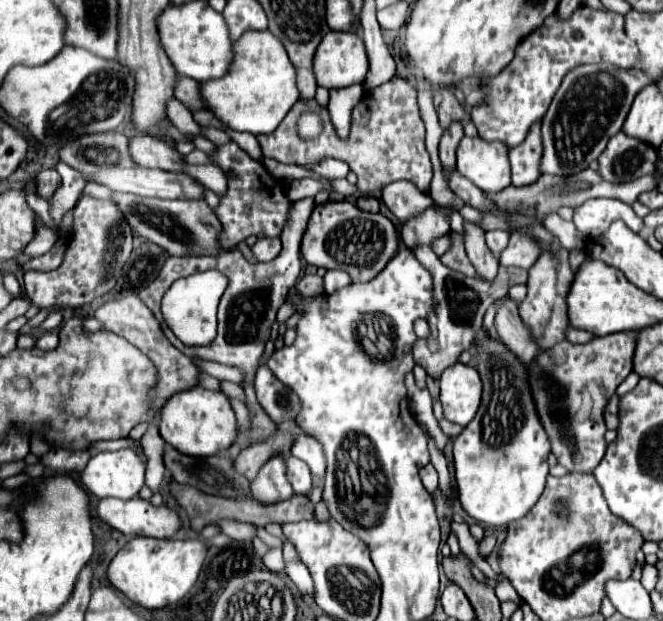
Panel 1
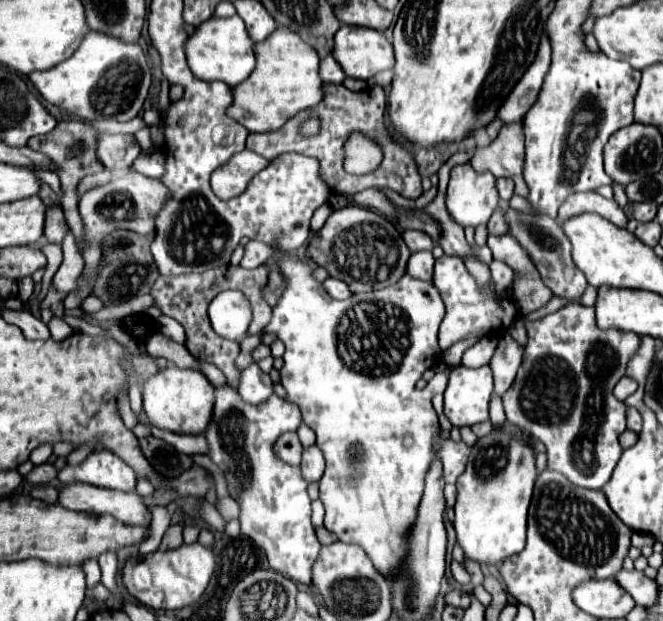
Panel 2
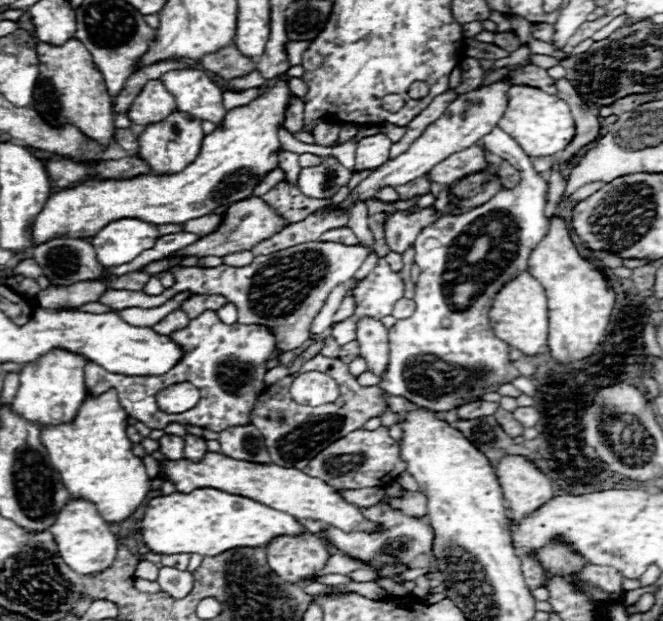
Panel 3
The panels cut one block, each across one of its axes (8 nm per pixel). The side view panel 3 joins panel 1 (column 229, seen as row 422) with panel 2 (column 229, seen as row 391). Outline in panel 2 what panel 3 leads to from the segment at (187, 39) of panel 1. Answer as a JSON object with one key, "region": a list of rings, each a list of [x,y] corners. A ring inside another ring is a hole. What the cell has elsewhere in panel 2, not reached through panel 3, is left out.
{"region":[[[238,16],[232,18],[210,18],[206,20],[190,38],[186,46],[186,58],[190,70],[198,78],[208,80],[222,80],[228,86],[238,86],[244,82],[250,72],[256,66],[256,54],[254,54],[254,40],[250,38],[244,22]]]}

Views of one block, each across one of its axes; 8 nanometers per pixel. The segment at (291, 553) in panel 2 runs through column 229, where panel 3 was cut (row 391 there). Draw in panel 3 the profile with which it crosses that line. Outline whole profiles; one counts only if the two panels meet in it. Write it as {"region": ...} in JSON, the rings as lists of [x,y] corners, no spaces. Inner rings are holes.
{"region":[[[498,126],[494,128],[494,132],[486,134],[480,144],[492,154],[504,158],[510,166],[524,172],[522,180],[516,188],[498,192],[498,196],[494,196],[486,204],[472,208],[462,216],[444,216],[418,234],[414,242],[414,262],[420,268],[414,294],[416,310],[410,318],[398,320],[392,328],[388,328],[388,366],[378,384],[388,394],[402,396],[418,406],[426,406],[436,412],[446,412],[466,402],[474,402],[480,394],[494,392],[500,384],[512,382],[516,376],[520,376],[520,372],[512,366],[512,360],[508,358],[510,346],[498,340],[490,328],[488,310],[496,292],[500,292],[502,286],[514,280],[520,272],[526,272],[532,248],[538,246],[538,242],[542,242],[548,232],[548,218],[544,216],[548,182],[540,178],[540,174],[532,168],[532,158],[526,156],[518,142]]]}

